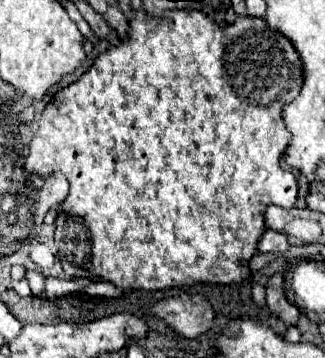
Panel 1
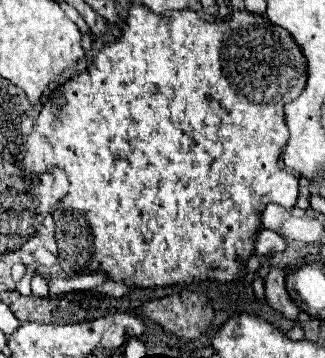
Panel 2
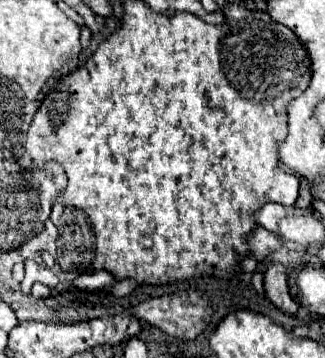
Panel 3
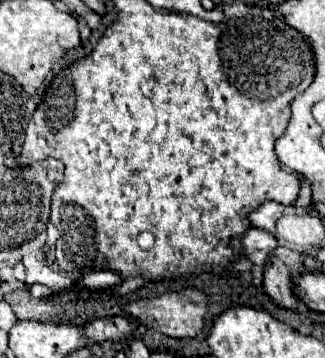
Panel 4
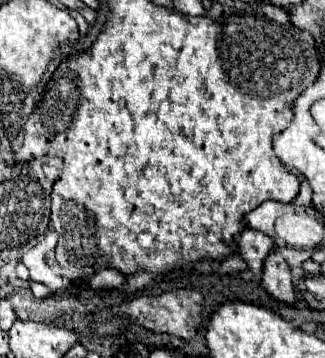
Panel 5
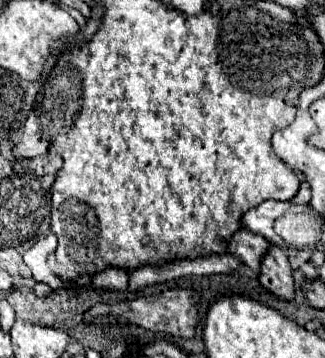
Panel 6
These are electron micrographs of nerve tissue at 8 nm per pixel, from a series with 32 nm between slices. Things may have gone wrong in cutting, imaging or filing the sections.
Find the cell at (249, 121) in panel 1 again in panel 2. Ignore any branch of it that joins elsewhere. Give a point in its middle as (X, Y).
(172, 140)

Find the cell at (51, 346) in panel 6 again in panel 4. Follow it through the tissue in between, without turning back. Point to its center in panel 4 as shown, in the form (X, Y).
(39, 348)

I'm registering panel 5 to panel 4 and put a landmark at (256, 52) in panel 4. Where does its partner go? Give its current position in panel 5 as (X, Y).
(256, 52)

